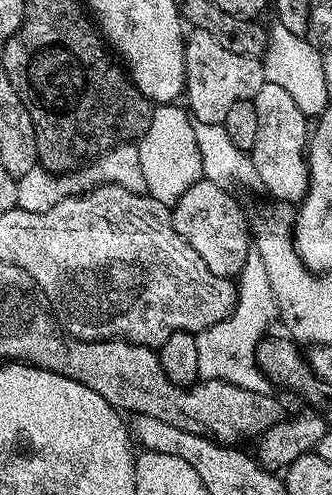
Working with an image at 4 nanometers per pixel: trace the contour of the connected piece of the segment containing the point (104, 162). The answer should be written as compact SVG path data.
M124 142L120 146L113 146L111 150L107 150L105 154L99 154L89 164L83 165L82 169L73 171L68 174L51 174L49 170L36 168L32 172L28 172L21 178L17 179L17 209L27 210L28 212L48 212L48 208L52 208L60 200L65 198L73 198L76 194L85 194L94 186L102 186L108 184L116 184L120 188L128 188L128 192L136 192L137 194L146 193L146 185L144 184L144 171L140 169L140 152L134 142Z

